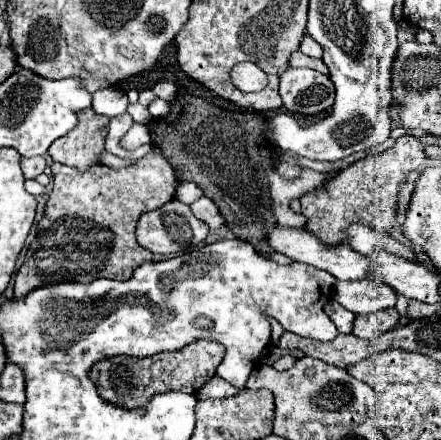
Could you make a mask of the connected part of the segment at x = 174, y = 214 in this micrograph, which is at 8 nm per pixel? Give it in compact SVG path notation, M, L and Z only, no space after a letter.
M177 199L169 201L169 205L163 205L151 213L145 213L137 225L137 241L147 251L157 253L157 255L175 255L175 253L193 251L199 243L203 243L207 233L209 233L209 227L191 213L189 205Z

